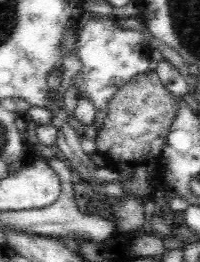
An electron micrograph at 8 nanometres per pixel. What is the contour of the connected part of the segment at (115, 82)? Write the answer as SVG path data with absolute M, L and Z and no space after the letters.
M103 17L98 23L89 23L82 29L77 42L78 57L82 60L83 68L76 74L75 84L79 88L79 94L84 93L90 97L96 107L95 126L102 126L108 114L110 99L116 91L132 77L148 71L151 58L151 47L144 39L144 35L138 31L124 29L116 20Z

